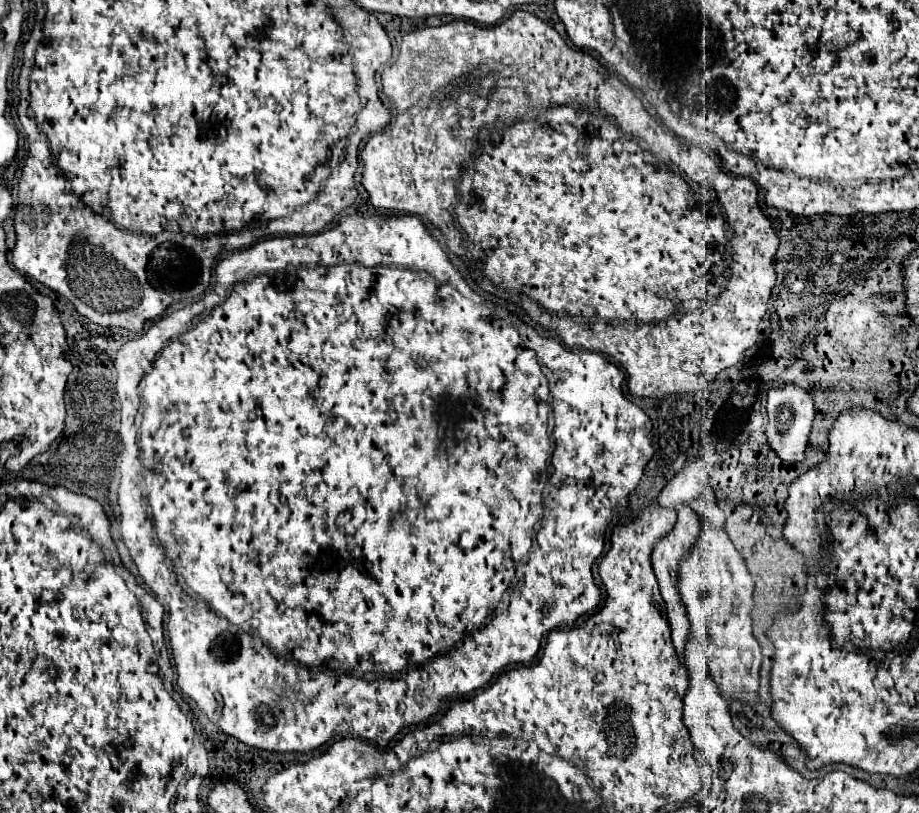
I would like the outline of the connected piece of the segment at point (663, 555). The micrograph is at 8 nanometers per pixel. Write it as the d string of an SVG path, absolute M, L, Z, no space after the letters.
M678 507L678 521L674 525L674 531L670 531L670 535L666 535L666 539L662 539L662 543L658 543L658 547L654 549L654 555L652 555L652 567L654 567L654 573L658 577L660 593L662 593L664 603L666 603L668 623L670 623L670 629L672 629L672 641L674 641L674 647L676 647L678 661L682 665L686 665L684 653L686 653L686 641L690 639L690 623L688 623L686 607L684 607L684 601L682 601L682 595L680 595L680 569L678 569L678 565L696 545L698 531L700 531L698 515L690 507Z

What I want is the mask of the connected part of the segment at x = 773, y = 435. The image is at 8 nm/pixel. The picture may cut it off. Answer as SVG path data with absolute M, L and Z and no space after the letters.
M784 385L778 389L768 391L768 427L766 427L766 437L770 449L786 463L800 463L806 457L806 447L808 447L808 435L812 429L814 421L814 405L812 397L796 385Z

